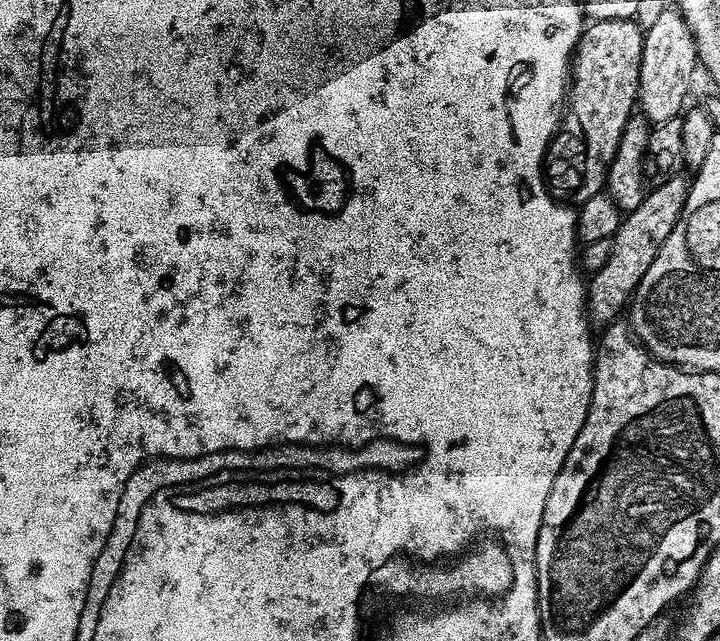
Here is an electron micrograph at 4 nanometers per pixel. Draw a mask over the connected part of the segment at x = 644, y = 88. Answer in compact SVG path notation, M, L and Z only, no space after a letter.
M669 6L662 10L662 14L654 22L654 26L644 33L644 45L642 46L642 62L640 63L640 98L638 108L647 116L653 125L662 126L668 120L675 120L685 111L684 99L688 96L688 79L698 72L698 57L696 43L692 37L692 31L688 23L684 21L684 15L679 7Z

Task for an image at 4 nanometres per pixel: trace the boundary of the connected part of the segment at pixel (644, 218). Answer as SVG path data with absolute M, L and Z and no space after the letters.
M683 175L668 176L665 184L649 191L633 212L620 221L620 227L610 240L608 257L599 270L591 273L586 284L586 315L593 325L607 326L617 319L620 307L627 305L640 280L650 270L650 262L658 254L660 244L670 238L670 230L678 222L688 197L689 181Z

